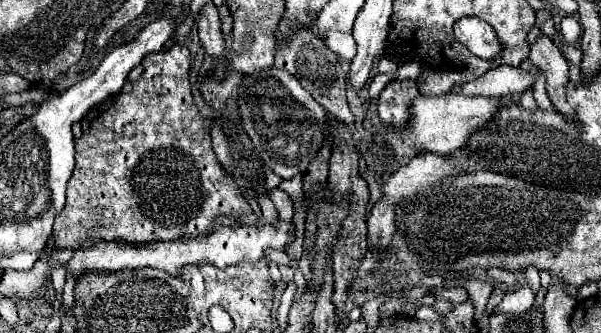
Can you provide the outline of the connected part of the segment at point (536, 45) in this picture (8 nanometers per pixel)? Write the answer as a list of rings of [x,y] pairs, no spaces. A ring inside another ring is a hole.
[[[542,33],[530,43],[528,61],[546,75],[546,91],[554,109],[568,121],[576,121],[576,111],[570,107],[564,91],[568,83],[568,61],[562,51]]]

